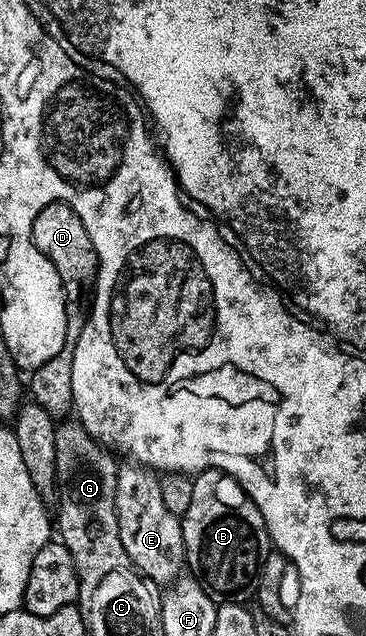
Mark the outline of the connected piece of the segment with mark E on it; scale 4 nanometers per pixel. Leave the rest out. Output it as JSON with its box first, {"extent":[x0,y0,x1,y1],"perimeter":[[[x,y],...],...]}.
{"extent":[117,462,185,586],"perimeter":[[[134,462],[124,463],[117,474],[117,525],[120,527],[121,545],[125,546],[130,563],[142,575],[148,577],[158,586],[170,586],[185,568],[185,553],[183,550],[183,525],[180,517],[174,516],[165,506],[161,498],[159,476],[150,468],[144,468]]]}

